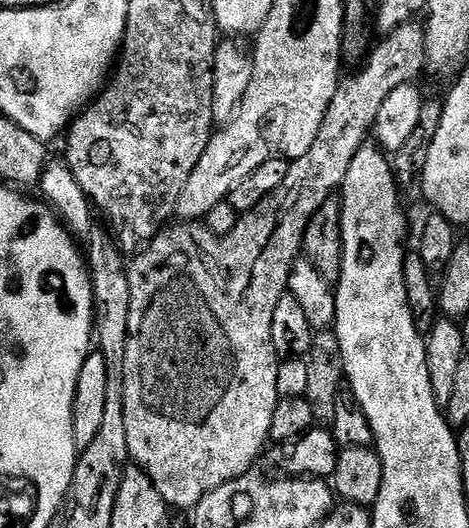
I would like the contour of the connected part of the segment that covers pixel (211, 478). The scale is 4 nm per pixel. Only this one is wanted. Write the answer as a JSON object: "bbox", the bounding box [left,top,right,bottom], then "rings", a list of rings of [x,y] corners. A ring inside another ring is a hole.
{"bbox":[123,21,427,509],"rings":[[[414,21],[399,25],[390,35],[380,40],[382,43],[368,52],[367,58],[360,64],[361,72],[354,79],[342,78],[335,89],[335,97],[331,97],[331,105],[327,109],[327,117],[323,117],[323,125],[319,125],[319,137],[315,137],[315,145],[303,153],[303,157],[292,160],[289,172],[283,185],[275,189],[255,209],[244,212],[238,218],[235,229],[226,235],[211,233],[208,227],[197,221],[177,221],[166,226],[155,236],[149,246],[136,252],[128,264],[129,280],[131,281],[131,314],[127,320],[127,361],[123,361],[123,414],[127,424],[127,449],[130,460],[141,467],[155,481],[155,489],[165,498],[170,508],[186,507],[192,509],[207,497],[219,485],[227,485],[227,481],[238,479],[254,470],[257,458],[261,455],[265,443],[270,442],[271,417],[275,414],[275,405],[278,401],[277,386],[279,385],[279,357],[275,353],[275,341],[271,341],[271,321],[275,317],[275,305],[279,305],[279,297],[283,297],[289,290],[289,278],[293,272],[293,263],[303,251],[305,230],[311,217],[323,206],[328,199],[334,198],[340,192],[343,181],[347,177],[347,169],[351,169],[351,161],[355,161],[355,153],[367,142],[373,130],[375,121],[379,117],[379,109],[383,101],[399,85],[417,83],[420,75],[427,71],[425,61],[425,28],[420,22]]]}

